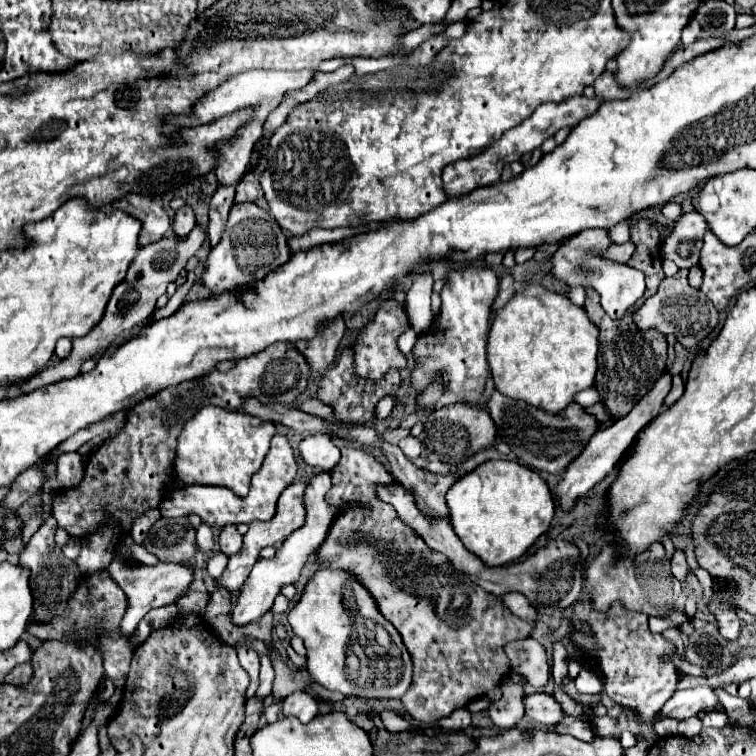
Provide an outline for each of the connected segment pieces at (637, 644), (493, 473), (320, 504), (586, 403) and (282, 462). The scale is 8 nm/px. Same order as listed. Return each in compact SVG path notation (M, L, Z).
M577 601L575 615L573 615L573 623L577 629L581 627L581 621L587 621L593 627L593 633L597 637L597 649L585 661L595 669L601 669L605 677L607 695L615 703L629 707L633 711L641 727L643 739L649 745L653 745L657 741L657 737L653 735L653 719L663 707L663 703L671 699L679 681L677 669L671 663L665 663L661 659L663 655L675 653L675 645L663 639L663 635L655 635L649 631L647 615L621 611L621 607L613 607L609 615L601 615L593 611L589 601Z
M485 461L453 483L447 493L457 537L485 565L511 565L549 529L555 501L541 475L517 461Z
M315 473L305 489L305 523L303 527L299 527L297 531L293 531L293 535L289 535L283 545L277 549L273 559L259 559L255 563L255 567L251 569L247 581L243 583L239 597L233 605L231 611L231 623L233 625L249 625L253 621L257 621L259 617L263 617L271 607L273 607L273 599L279 595L281 587L287 583L295 583L303 565L307 563L307 557L311 553L317 551L317 545L323 543L327 531L329 531L329 521L333 521L333 515L337 513L335 507L329 507L325 501L325 495L332 486L331 475L329 473Z
M589 389L589 391L581 391L577 395L577 403L583 405L583 407L591 407L595 403L601 403L601 395L597 389Z
M277 433L271 439L271 449L263 461L261 471L257 471L257 475L253 475L251 491L245 499L237 499L237 495L233 495L233 491L225 491L223 487L187 485L183 491L173 491L171 495L167 495L165 503L161 503L159 511L163 517L181 517L181 515L197 513L203 519L203 523L207 523L209 527L213 527L213 525L225 527L225 525L251 523L251 521L269 521L275 515L277 497L283 493L283 489L287 485L291 485L295 473L297 473L297 461L295 461L293 449L291 449L287 437Z

